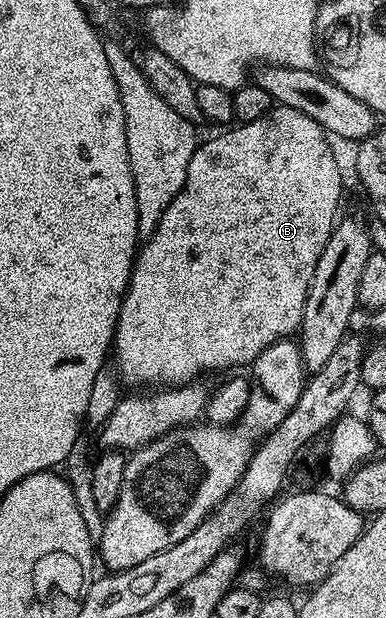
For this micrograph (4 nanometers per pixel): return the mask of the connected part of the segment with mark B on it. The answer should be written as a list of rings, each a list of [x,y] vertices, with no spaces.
[[[280,105],[270,107],[266,115],[259,116],[250,123],[230,126],[222,135],[202,142],[187,165],[187,181],[181,192],[167,205],[167,213],[157,223],[153,234],[140,244],[133,261],[133,272],[125,299],[121,302],[121,312],[117,318],[117,331],[113,335],[112,358],[117,358],[119,378],[122,384],[133,389],[145,389],[152,385],[157,389],[179,387],[200,380],[204,371],[225,371],[228,367],[241,367],[252,364],[273,343],[288,339],[300,328],[303,321],[303,305],[319,261],[323,245],[331,237],[339,218],[337,206],[341,203],[341,167],[329,148],[330,136],[311,117],[299,113],[299,109],[287,109]]]

